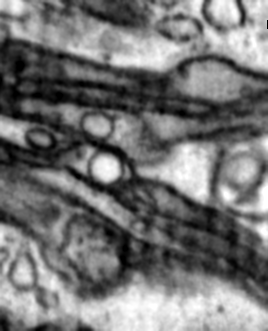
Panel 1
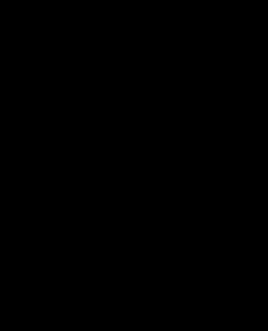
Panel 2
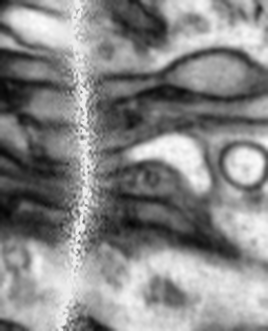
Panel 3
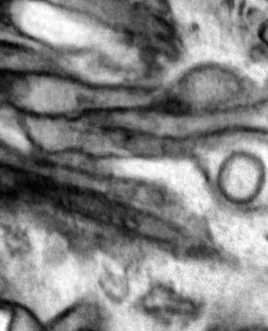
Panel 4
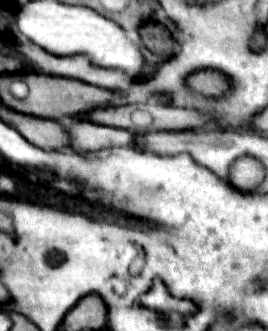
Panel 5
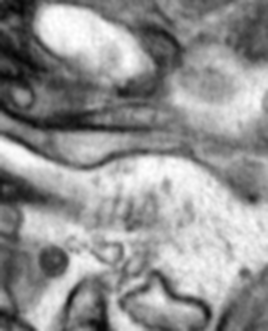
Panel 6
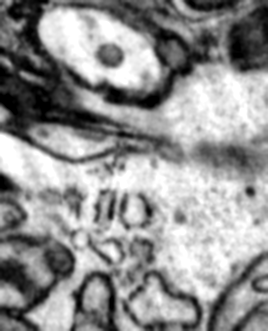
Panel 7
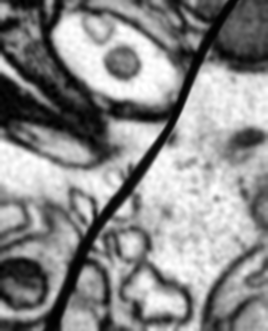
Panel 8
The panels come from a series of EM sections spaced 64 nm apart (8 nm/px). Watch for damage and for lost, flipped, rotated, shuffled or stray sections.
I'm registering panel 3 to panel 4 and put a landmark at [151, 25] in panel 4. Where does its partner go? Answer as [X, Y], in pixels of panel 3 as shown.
[142, 21]

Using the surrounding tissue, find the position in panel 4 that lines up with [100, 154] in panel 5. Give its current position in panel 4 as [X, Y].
[91, 151]

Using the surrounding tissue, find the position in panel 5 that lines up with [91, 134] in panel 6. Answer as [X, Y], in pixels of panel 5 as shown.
[91, 129]

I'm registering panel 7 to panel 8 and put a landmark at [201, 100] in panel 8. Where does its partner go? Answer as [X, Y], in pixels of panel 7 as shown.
[208, 107]

